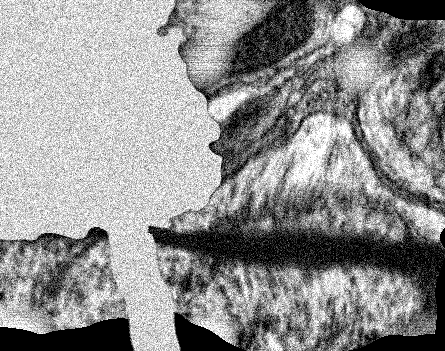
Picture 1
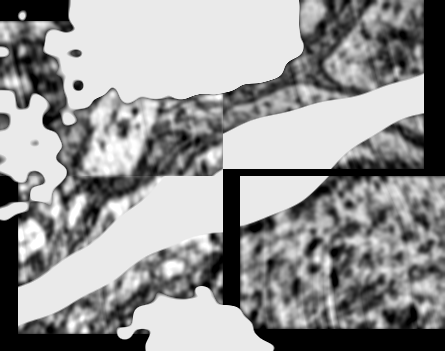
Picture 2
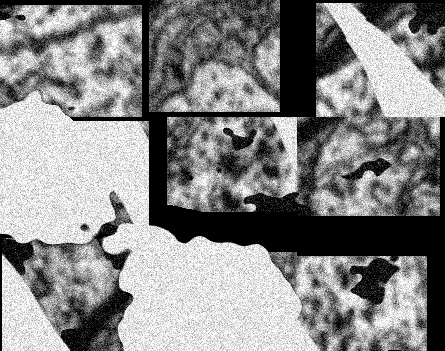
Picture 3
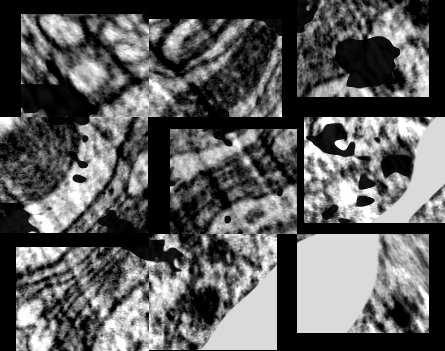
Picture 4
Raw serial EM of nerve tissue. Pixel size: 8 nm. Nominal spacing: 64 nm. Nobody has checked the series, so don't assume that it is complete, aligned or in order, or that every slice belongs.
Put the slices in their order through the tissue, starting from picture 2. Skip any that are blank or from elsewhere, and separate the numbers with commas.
2, 3, 1, 4

